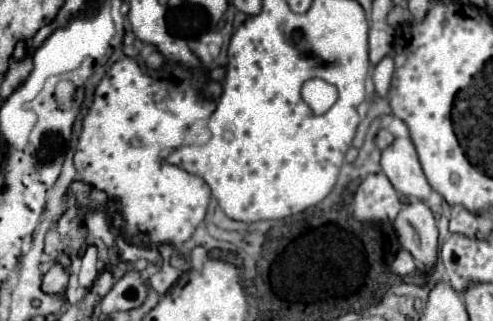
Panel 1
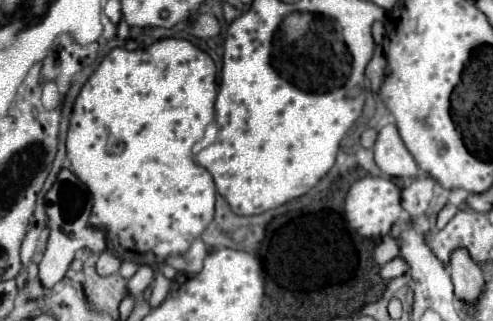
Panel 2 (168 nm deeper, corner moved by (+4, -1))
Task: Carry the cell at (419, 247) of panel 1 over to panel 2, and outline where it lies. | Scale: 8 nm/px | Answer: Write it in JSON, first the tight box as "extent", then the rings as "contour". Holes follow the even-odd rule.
{"extent":[401,175,435,221],"contour":[[[419,175],[411,181],[409,187],[401,191],[401,205],[409,213],[411,221],[415,221],[415,215],[421,215],[427,211],[429,201],[433,197],[435,179],[429,175]]]}

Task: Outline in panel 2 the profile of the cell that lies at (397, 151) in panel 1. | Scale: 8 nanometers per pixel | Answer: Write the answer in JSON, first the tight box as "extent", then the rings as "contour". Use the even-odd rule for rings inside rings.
{"extent":[373,123,419,179],"contour":[[[393,123],[379,129],[373,151],[375,151],[375,163],[385,175],[409,177],[409,179],[419,175],[419,167],[411,157],[411,153],[407,151],[407,147],[403,145],[403,139],[399,137],[399,131]]]}

